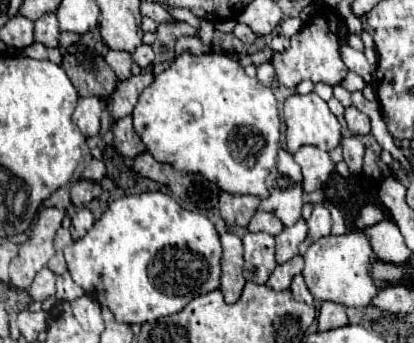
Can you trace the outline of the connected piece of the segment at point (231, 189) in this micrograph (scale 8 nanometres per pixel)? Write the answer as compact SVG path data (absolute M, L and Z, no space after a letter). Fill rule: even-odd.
M181 52L175 56L173 64L155 76L155 80L141 92L133 110L133 126L155 160L169 162L173 168L181 168L181 172L199 172L229 194L253 194L257 198L265 198L269 194L265 178L275 168L281 126L275 96L271 88L249 78L243 66L235 60L211 52Z

